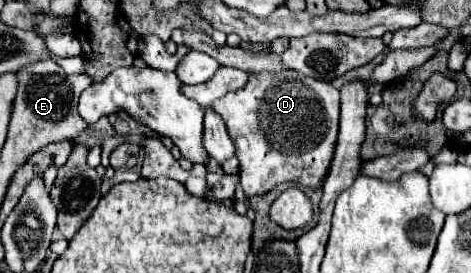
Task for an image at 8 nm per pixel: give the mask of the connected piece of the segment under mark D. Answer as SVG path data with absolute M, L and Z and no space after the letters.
M297 71L251 73L243 89L228 93L215 101L212 107L223 117L229 137L235 143L235 155L241 163L239 179L245 197L265 195L267 191L285 181L295 181L303 187L319 187L323 183L335 153L335 141L339 131L339 91L331 83L305 77Z

